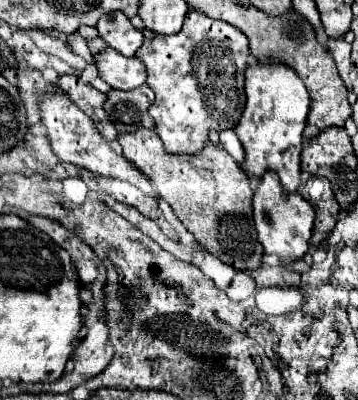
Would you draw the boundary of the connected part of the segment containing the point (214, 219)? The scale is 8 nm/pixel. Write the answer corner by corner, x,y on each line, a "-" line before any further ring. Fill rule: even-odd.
154,129
118,135
124,157
134,163
154,185
158,195
168,201
182,225
198,243
220,261
242,271
262,267
262,245
256,239
252,221
252,183
240,165
222,149
208,143
198,155
168,155

